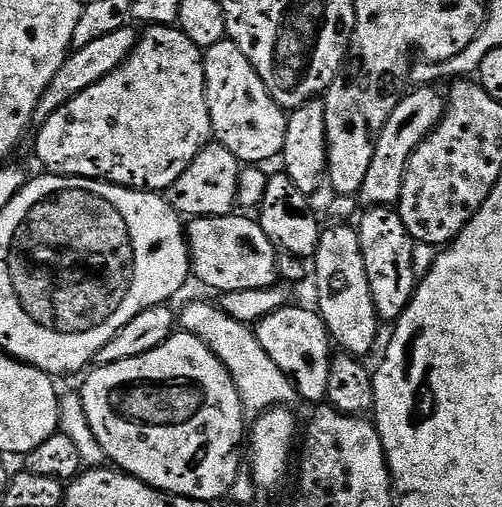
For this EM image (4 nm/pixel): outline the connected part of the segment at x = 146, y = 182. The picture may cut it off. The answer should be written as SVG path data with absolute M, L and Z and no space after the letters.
M177 25L172 26L147 26L141 31L138 43L134 45L134 51L126 57L124 64L116 68L104 80L84 88L76 97L62 106L47 122L41 123L38 129L38 158L43 162L45 169L52 174L65 174L68 178L96 178L103 182L110 182L114 186L124 186L127 190L144 190L147 192L165 192L180 177L180 172L192 164L192 160L199 154L203 146L211 141L210 113L208 112L208 100L206 99L206 63L204 52Z

